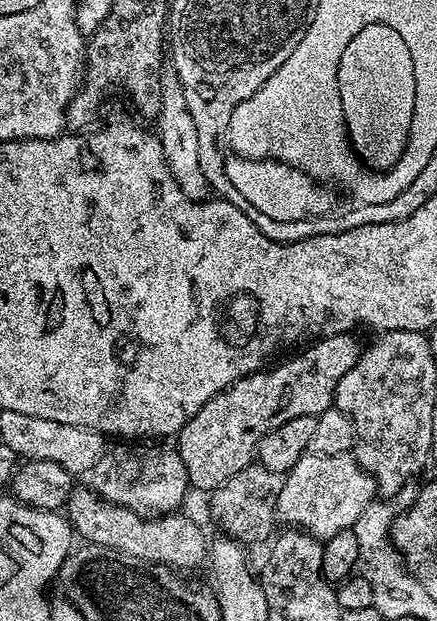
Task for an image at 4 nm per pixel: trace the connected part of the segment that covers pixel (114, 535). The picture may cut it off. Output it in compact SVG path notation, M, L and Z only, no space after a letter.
M78 485L71 491L64 508L70 526L83 535L87 544L111 547L148 563L160 563L178 571L185 571L205 560L208 541L197 523L182 515L183 512L167 512L161 516L147 517L141 511L133 511L110 503L96 494L89 486Z

